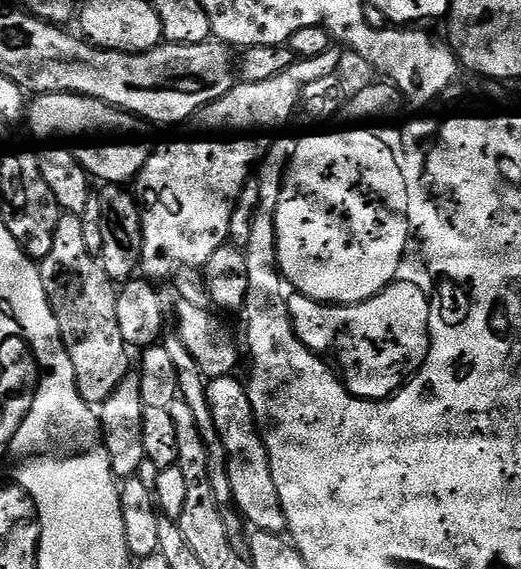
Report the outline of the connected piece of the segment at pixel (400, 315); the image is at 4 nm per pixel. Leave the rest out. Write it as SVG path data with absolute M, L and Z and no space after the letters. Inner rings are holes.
M398 285L384 297L361 305L331 306L310 300L298 292L287 296L292 316L296 321L297 333L304 345L323 349L326 353L339 356L341 361L421 361L427 357L430 311L419 290L410 285Z

